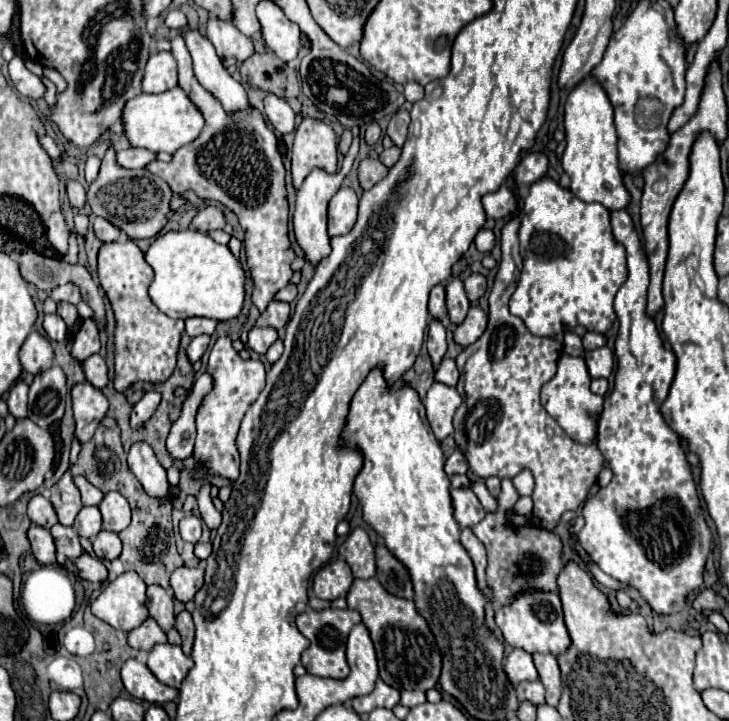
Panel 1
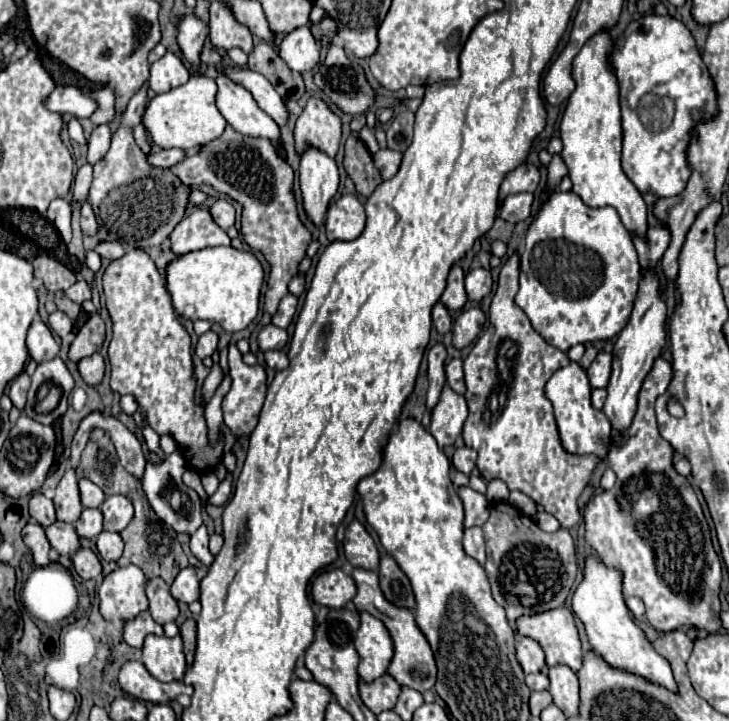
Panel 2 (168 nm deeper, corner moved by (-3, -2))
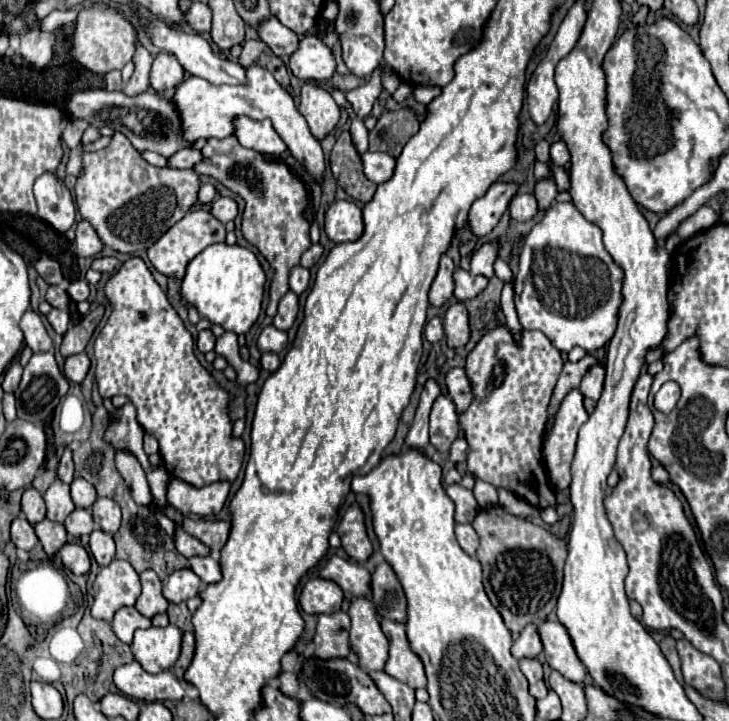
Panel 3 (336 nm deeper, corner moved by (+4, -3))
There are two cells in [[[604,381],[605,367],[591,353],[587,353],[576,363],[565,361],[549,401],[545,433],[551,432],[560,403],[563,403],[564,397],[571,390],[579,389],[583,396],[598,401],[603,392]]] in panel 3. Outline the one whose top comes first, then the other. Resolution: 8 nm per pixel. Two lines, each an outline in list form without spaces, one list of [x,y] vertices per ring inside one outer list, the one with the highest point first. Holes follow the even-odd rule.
[[[587,353],[582,360],[574,363],[565,361],[562,373],[557,380],[556,387],[554,387],[551,400],[548,405],[548,417],[545,425],[545,433],[550,433],[553,424],[555,423],[555,416],[559,412],[560,403],[563,403],[564,397],[571,392],[571,390],[579,389],[582,377],[600,363],[591,353]]]
[[[602,364],[593,366],[582,377],[579,392],[585,397],[598,401],[603,392],[604,381],[605,367]]]

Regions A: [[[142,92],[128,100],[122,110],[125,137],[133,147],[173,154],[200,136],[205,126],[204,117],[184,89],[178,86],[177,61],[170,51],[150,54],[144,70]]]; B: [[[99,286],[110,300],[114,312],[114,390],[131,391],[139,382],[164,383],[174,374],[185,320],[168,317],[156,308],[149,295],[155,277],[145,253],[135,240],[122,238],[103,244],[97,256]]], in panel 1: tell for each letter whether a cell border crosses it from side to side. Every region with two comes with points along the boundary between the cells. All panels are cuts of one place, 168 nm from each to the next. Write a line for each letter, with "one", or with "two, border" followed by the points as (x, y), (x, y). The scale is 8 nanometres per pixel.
A: two, border (177, 85), (159, 93), (143, 92)
B: one

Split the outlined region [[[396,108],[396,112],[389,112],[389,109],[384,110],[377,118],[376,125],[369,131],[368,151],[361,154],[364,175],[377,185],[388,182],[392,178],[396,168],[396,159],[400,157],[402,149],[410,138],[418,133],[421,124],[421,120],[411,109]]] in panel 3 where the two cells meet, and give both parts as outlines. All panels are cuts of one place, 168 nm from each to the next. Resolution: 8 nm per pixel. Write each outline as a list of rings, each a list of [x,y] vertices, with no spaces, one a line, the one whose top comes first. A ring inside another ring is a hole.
[[[396,107],[396,112],[384,110],[369,131],[369,152],[386,152],[398,159],[406,143],[418,133],[421,120],[411,109]]]
[[[369,152],[361,154],[363,163],[363,172],[368,180],[374,184],[383,184],[388,182],[396,168],[396,159],[386,152]]]

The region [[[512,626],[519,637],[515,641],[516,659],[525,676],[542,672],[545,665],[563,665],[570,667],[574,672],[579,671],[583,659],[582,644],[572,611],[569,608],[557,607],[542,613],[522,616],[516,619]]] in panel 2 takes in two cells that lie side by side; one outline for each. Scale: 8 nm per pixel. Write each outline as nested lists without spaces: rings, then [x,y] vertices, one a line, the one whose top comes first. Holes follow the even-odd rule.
[[[565,606],[557,607],[542,613],[522,616],[516,619],[512,626],[517,637],[530,637],[539,643],[539,646],[543,649],[548,666],[563,665],[570,667],[574,672],[579,671],[583,659],[582,644],[572,611],[569,608]]]
[[[523,637],[515,641],[516,659],[522,667],[525,676],[539,673],[543,671],[543,667],[547,665],[543,649],[537,641],[530,637]]]

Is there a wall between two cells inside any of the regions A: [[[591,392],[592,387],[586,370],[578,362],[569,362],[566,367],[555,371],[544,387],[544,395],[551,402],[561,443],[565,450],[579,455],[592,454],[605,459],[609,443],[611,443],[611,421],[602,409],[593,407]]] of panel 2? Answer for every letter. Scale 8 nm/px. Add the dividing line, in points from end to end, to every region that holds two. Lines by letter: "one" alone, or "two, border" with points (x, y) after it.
A: one

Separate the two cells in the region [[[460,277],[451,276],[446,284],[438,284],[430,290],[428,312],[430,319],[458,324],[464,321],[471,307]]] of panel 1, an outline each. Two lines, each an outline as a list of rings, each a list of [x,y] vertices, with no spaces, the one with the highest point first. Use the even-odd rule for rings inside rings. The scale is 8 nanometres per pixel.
[[[451,276],[445,284],[446,307],[448,321],[458,324],[464,321],[471,307],[471,301],[466,296],[465,288],[460,277]]]
[[[438,284],[430,290],[428,300],[430,319],[445,323],[448,320],[446,307],[445,284]]]

